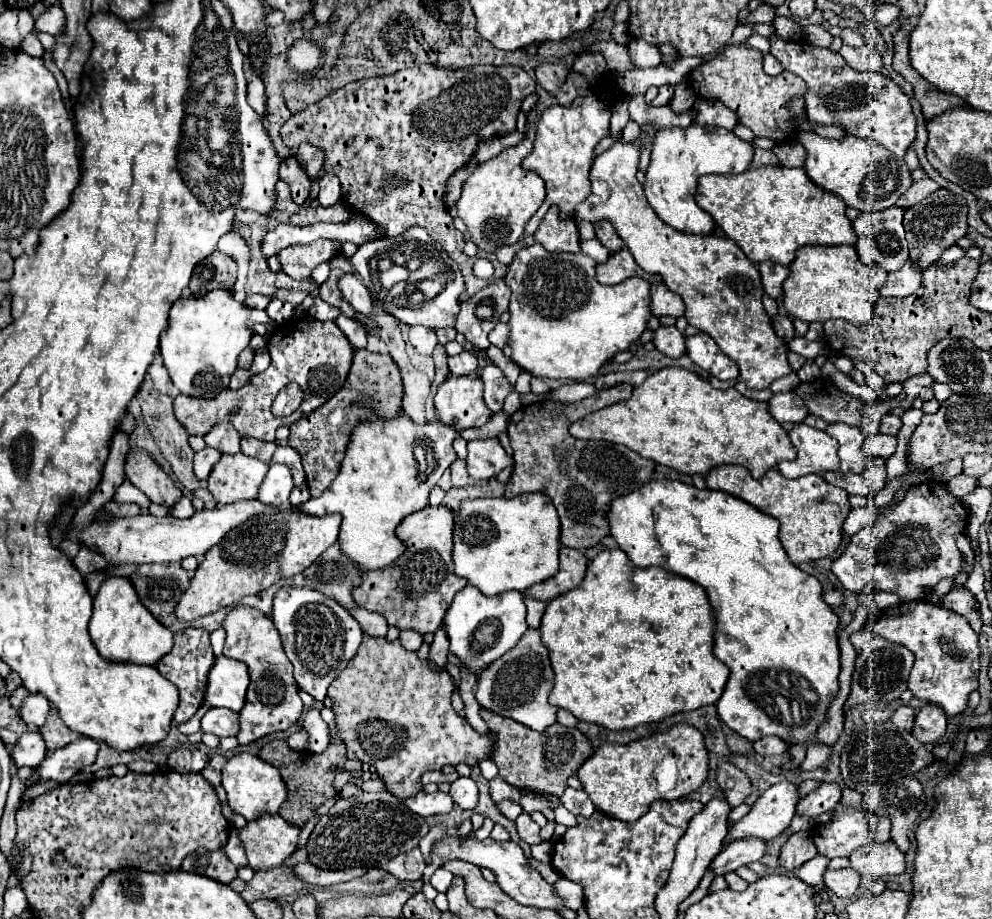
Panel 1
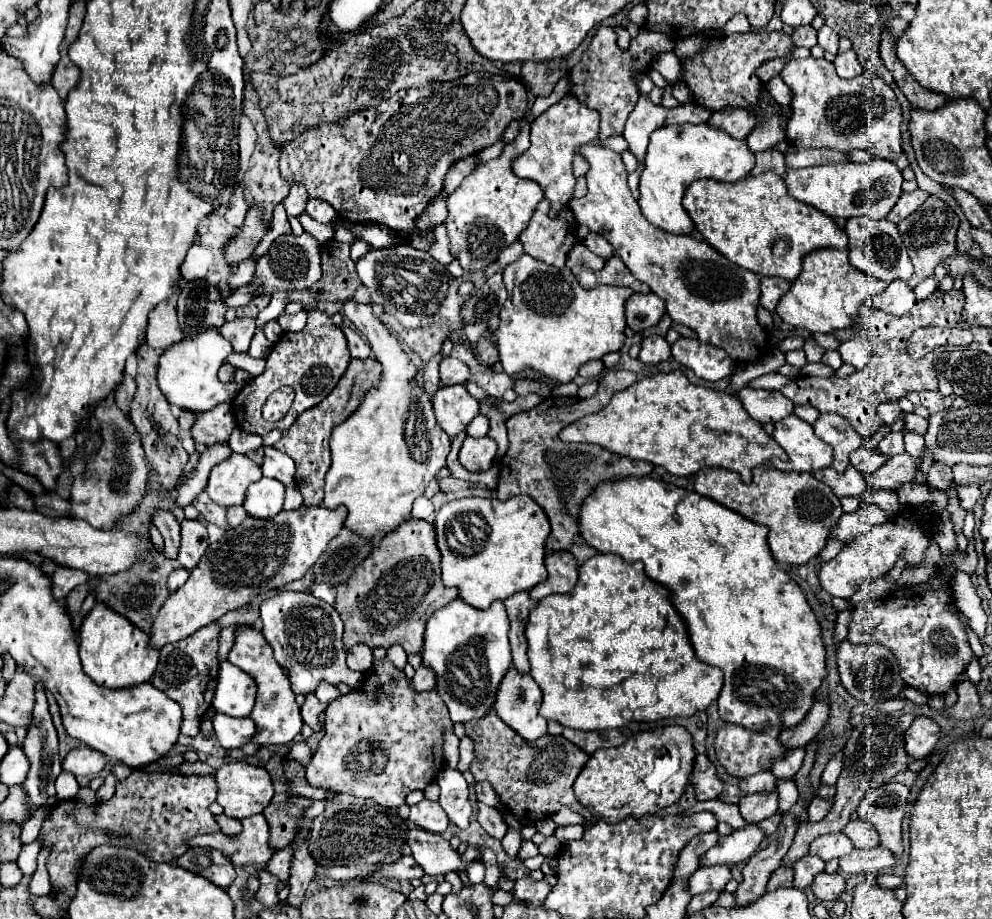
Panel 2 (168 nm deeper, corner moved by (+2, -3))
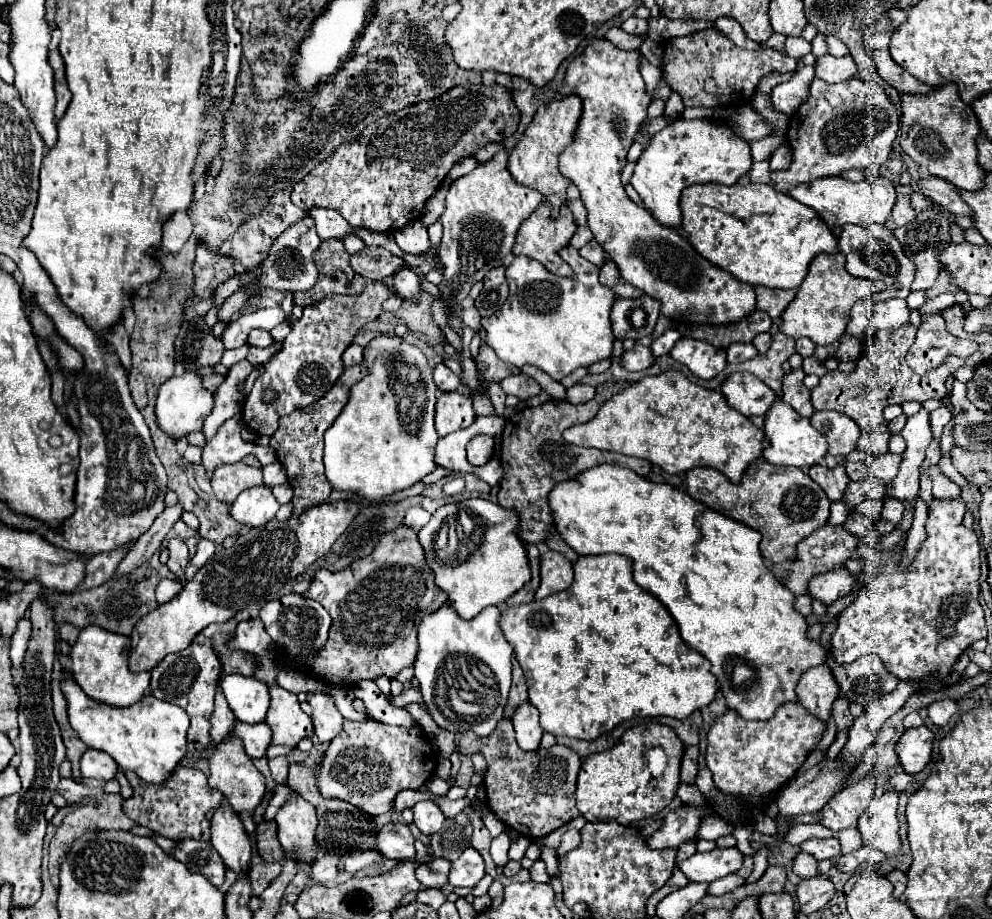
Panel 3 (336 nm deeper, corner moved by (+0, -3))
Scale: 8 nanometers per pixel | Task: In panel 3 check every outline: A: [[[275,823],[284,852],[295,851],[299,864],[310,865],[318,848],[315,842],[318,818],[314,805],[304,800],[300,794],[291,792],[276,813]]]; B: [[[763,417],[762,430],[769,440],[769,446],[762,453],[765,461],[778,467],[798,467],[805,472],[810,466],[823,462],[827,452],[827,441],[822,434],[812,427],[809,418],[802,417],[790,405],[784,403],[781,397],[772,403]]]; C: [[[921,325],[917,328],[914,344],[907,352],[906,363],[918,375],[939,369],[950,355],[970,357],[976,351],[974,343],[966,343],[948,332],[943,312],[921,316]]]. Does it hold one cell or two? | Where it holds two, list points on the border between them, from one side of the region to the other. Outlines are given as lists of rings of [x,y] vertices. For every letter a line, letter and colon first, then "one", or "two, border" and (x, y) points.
A: one
B: one
C: one

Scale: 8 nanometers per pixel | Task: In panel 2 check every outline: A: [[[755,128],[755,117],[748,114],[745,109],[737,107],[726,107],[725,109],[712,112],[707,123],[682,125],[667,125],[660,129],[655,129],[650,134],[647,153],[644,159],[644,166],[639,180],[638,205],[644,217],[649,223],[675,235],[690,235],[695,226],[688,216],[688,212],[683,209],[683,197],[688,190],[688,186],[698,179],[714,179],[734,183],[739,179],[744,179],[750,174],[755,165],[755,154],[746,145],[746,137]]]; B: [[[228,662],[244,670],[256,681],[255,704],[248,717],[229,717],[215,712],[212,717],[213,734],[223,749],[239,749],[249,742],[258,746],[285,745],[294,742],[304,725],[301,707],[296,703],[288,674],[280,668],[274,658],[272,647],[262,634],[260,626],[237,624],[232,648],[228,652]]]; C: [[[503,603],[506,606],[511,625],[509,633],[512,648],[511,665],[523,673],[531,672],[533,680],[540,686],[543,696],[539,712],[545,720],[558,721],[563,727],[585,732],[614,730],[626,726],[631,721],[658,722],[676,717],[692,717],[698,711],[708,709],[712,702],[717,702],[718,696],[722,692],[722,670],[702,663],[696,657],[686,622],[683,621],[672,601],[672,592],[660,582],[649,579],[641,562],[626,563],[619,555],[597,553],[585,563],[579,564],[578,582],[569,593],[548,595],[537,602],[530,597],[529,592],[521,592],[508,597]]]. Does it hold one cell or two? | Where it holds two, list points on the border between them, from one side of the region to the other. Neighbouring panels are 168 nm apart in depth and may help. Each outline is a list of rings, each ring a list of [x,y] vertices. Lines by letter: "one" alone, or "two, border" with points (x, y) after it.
A: two, border (706, 123), (716, 128), (721, 128), (735, 138), (744, 140)
B: two, border (249, 716), (255, 724), (254, 732), (248, 739), (249, 741)
C: two, border (537, 602), (529, 611), (525, 624), (526, 654), (530, 671)

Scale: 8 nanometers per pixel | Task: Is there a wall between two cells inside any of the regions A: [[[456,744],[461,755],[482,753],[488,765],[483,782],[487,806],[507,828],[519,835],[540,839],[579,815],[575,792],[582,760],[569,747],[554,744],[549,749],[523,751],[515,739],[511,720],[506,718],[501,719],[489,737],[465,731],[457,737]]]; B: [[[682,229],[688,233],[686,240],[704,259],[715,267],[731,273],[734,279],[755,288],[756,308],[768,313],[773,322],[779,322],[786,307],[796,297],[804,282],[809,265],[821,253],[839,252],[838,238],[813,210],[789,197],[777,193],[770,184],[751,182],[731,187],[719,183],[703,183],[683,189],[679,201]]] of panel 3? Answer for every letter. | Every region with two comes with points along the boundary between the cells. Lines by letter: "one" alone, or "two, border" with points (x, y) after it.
A: one
B: two, border (755, 288), (761, 285), (771, 288), (796, 290)

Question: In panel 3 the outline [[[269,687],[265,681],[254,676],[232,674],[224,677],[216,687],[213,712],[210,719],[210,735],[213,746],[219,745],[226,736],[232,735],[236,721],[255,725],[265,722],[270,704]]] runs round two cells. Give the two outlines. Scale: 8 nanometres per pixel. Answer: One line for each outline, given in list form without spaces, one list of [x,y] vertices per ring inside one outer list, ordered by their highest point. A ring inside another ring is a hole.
[[[232,674],[224,677],[220,684],[236,721],[252,725],[265,722],[271,700],[265,681],[254,676]]]
[[[219,684],[216,687],[213,712],[210,719],[210,735],[213,746],[219,745],[220,741],[224,740],[226,736],[232,735],[235,722],[236,717],[230,710],[224,693],[221,691],[221,684]]]

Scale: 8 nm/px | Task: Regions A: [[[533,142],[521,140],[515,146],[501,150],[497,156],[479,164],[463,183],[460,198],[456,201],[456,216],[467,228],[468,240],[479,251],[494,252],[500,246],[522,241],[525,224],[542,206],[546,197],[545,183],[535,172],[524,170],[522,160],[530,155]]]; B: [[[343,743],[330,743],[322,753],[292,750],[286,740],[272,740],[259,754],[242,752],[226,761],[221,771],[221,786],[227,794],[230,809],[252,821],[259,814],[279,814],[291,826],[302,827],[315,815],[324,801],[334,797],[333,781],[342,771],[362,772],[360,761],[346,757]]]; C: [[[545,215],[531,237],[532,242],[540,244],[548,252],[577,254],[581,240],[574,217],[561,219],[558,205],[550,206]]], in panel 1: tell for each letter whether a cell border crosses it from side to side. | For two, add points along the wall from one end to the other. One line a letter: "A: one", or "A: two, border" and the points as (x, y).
A: one
B: two, border (257, 754), (278, 771), (287, 789), (286, 797), (277, 809), (277, 813)
C: one

